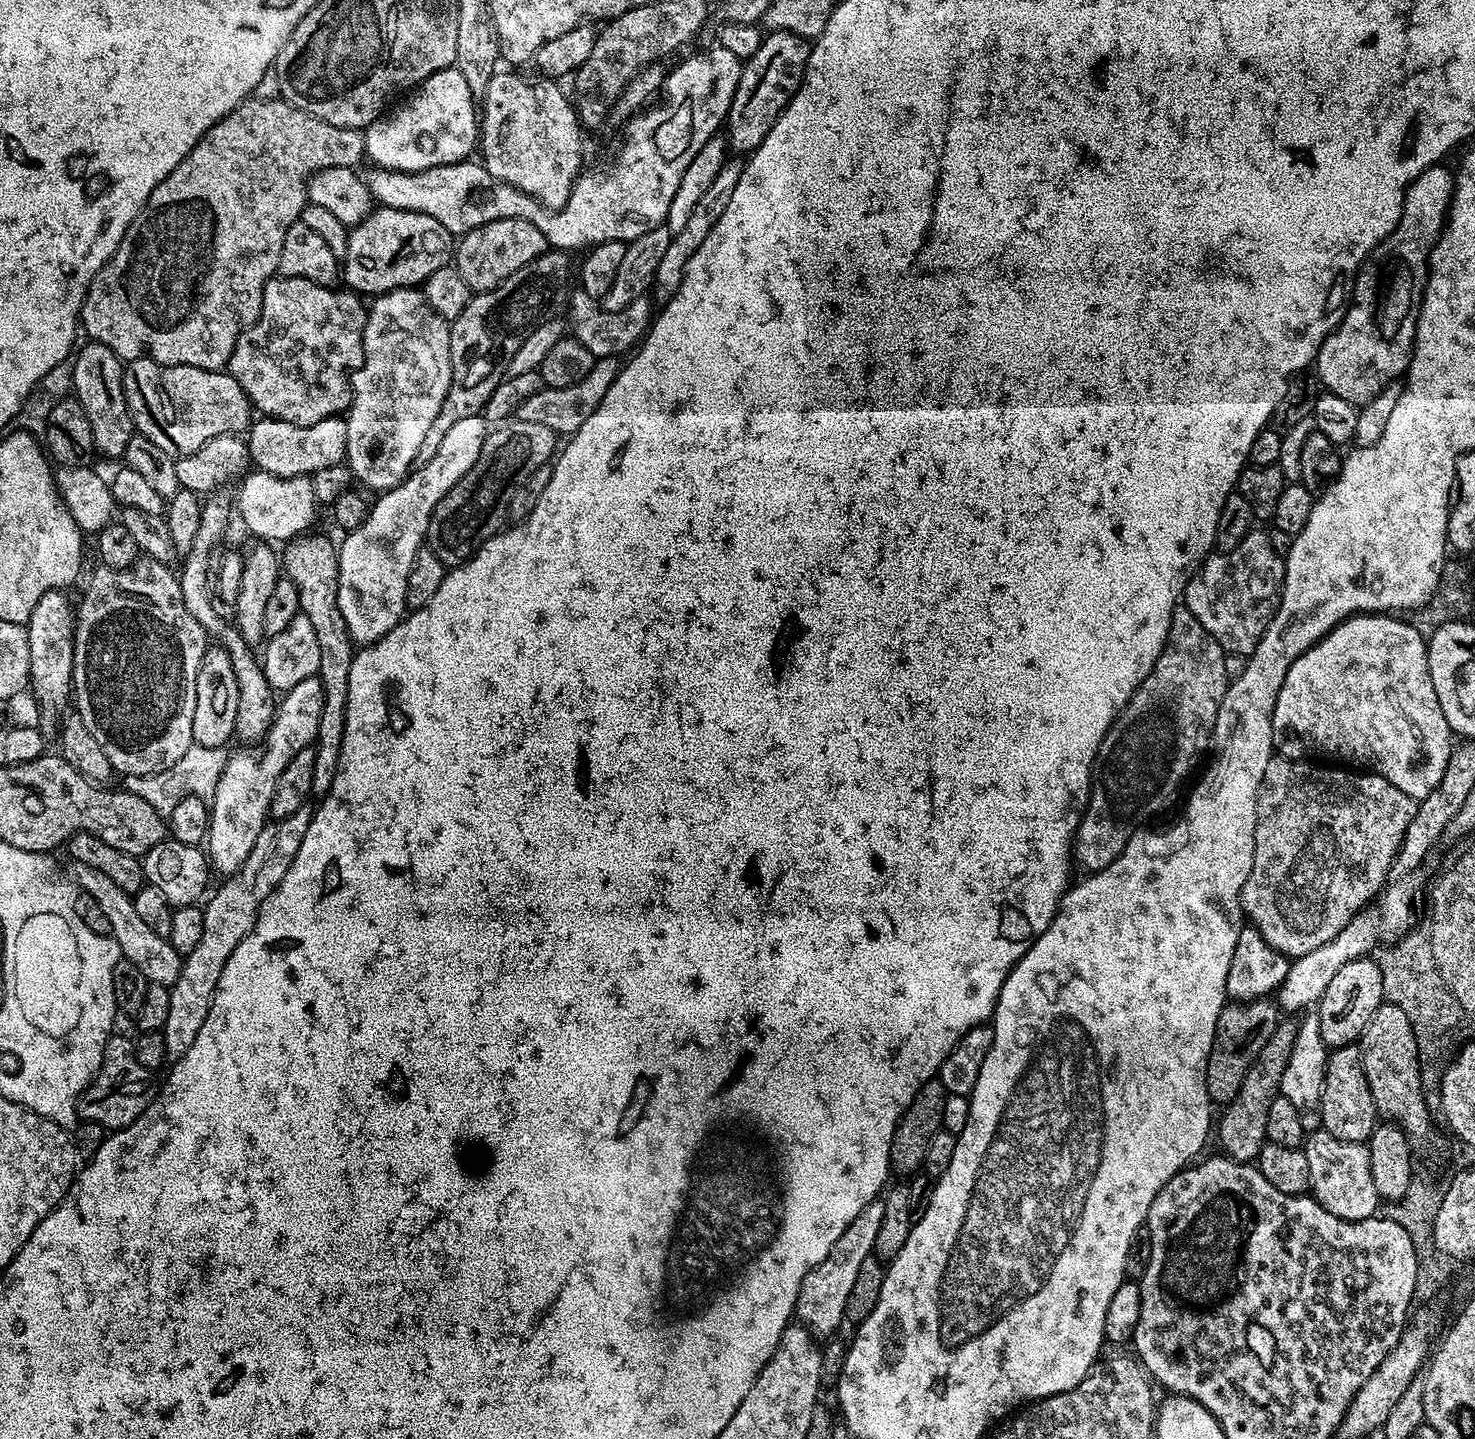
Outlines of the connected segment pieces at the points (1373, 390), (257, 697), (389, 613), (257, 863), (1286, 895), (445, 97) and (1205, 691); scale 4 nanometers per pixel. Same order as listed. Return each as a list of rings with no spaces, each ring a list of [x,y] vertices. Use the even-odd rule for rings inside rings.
[[[1437,166],[1426,169],[1422,174],[1418,174],[1418,178],[1414,178],[1414,182],[1404,192],[1404,209],[1400,215],[1400,221],[1382,243],[1372,252],[1372,255],[1365,260],[1360,267],[1360,271],[1356,273],[1356,282],[1352,285],[1352,298],[1348,306],[1347,312],[1344,313],[1342,322],[1332,333],[1326,338],[1326,342],[1322,342],[1320,353],[1314,361],[1314,372],[1318,377],[1319,383],[1323,385],[1327,391],[1344,398],[1346,402],[1350,402],[1355,406],[1363,406],[1371,402],[1377,394],[1392,380],[1400,380],[1408,371],[1408,364],[1412,361],[1412,343],[1416,340],[1416,320],[1420,316],[1420,304],[1424,300],[1424,288],[1428,285],[1428,258],[1432,254],[1432,248],[1440,239],[1440,234],[1444,230],[1444,225],[1448,219],[1448,209],[1452,206],[1452,195],[1456,189],[1456,177],[1453,169],[1444,168],[1445,166]]]
[[[220,490],[209,495],[202,503],[202,514],[198,522],[198,534],[194,538],[194,546],[183,557],[184,569],[179,569],[178,575],[182,586],[182,602],[186,610],[204,627],[209,637],[215,638],[230,654],[230,662],[234,662],[234,678],[238,678],[238,718],[236,719],[236,736],[244,742],[260,742],[268,734],[272,717],[276,714],[277,697],[266,680],[261,661],[254,653],[253,645],[246,643],[242,634],[231,623],[228,624],[220,617],[221,609],[214,603],[214,594],[206,590],[206,569],[209,567],[210,556],[217,551],[216,547],[224,536],[224,523],[233,519],[234,504],[227,496],[227,491]],[[212,600],[213,604],[212,605]],[[256,740],[256,741],[252,741]]]
[[[483,415],[454,422],[448,433],[442,434],[434,458],[409,471],[408,477],[397,488],[379,493],[375,497],[376,504],[374,500],[368,509],[366,522],[351,529],[345,535],[348,537],[339,541],[338,610],[342,610],[342,618],[346,618],[346,630],[353,645],[375,644],[404,619],[406,582],[418,550],[425,547],[430,518],[438,502],[442,502],[442,498],[458,486],[470,466],[478,462],[482,442],[486,442],[489,431],[490,426]]]
[[[305,806],[289,817],[273,819],[265,824],[262,834],[258,834],[254,842],[254,850],[246,854],[246,862],[242,862],[239,872],[227,877],[223,881],[224,885],[207,897],[203,905],[202,942],[198,942],[198,946],[194,946],[194,950],[183,957],[178,982],[174,982],[170,989],[170,1015],[166,1017],[166,1026],[162,1029],[169,1061],[175,1062],[182,1058],[182,1054],[190,1050],[194,1038],[198,1038],[198,1030],[202,1030],[202,1022],[206,1022],[206,1014],[210,1014],[210,1002],[216,993],[218,978],[222,978],[222,966],[226,966],[238,942],[250,934],[262,902],[266,902],[278,882],[286,878],[290,862],[294,862],[298,846],[302,846],[302,838],[306,838],[312,813],[313,809]]]
[[[1273,755],[1271,762],[1266,766],[1266,774],[1260,783],[1260,792],[1256,796],[1256,833],[1254,834],[1254,862],[1250,874],[1240,891],[1241,909],[1250,921],[1251,927],[1258,929],[1262,938],[1274,950],[1278,950],[1283,956],[1295,958],[1302,954],[1310,954],[1310,950],[1318,950],[1318,946],[1326,946],[1330,938],[1338,935],[1351,920],[1357,919],[1367,900],[1375,901],[1381,895],[1380,887],[1388,880],[1388,871],[1393,871],[1396,863],[1396,855],[1404,841],[1406,830],[1416,813],[1417,800],[1410,798],[1410,794],[1404,794],[1398,790],[1386,778],[1375,774],[1369,774],[1364,770],[1349,770],[1344,766],[1324,766],[1319,768],[1319,763],[1308,760],[1289,760],[1287,756]]]
[[[453,66],[438,70],[416,85],[414,91],[405,95],[395,107],[385,111],[380,119],[363,129],[365,157],[369,161],[372,159],[371,163],[377,168],[399,172],[421,172],[434,166],[459,164],[460,161],[469,159],[473,155],[472,151],[475,153],[478,148],[478,106],[474,103],[470,86],[466,86],[466,78],[462,78],[458,69]]]
[[[1178,606],[1172,611],[1172,621],[1170,622],[1170,630],[1168,631],[1168,643],[1165,644],[1162,654],[1158,658],[1158,662],[1152,668],[1152,673],[1144,680],[1140,681],[1139,687],[1136,688],[1132,696],[1124,705],[1117,719],[1113,720],[1108,733],[1104,735],[1104,741],[1100,744],[1100,753],[1096,756],[1094,765],[1094,783],[1092,786],[1092,795],[1088,797],[1088,810],[1083,813],[1080,818],[1080,826],[1076,831],[1074,841],[1074,860],[1077,865],[1080,864],[1089,873],[1100,872],[1106,866],[1110,866],[1110,862],[1114,862],[1123,854],[1124,847],[1130,842],[1130,838],[1136,832],[1141,831],[1142,826],[1151,816],[1156,816],[1172,799],[1176,796],[1176,791],[1184,784],[1184,779],[1192,772],[1192,767],[1196,764],[1196,759],[1204,752],[1204,747],[1209,747],[1210,741],[1213,739],[1216,730],[1216,719],[1218,718],[1218,706],[1222,702],[1222,698],[1226,694],[1230,679],[1226,672],[1225,650],[1222,645],[1217,642],[1211,634],[1206,630],[1206,626],[1202,626],[1202,622],[1198,622],[1198,618],[1194,618],[1194,614],[1190,614],[1190,610],[1183,606]]]

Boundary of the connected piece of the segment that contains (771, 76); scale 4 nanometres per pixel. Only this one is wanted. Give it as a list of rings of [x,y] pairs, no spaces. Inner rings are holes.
[[[768,32],[761,39],[756,53],[741,67],[738,90],[734,90],[734,98],[730,102],[726,117],[726,144],[731,151],[733,148],[736,152],[751,154],[766,134],[770,134],[773,122],[800,88],[809,51],[809,41],[798,34]]]

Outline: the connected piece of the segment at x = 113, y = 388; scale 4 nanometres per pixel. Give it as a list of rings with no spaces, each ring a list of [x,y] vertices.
[[[89,342],[78,349],[74,356],[71,391],[80,401],[82,410],[86,410],[86,418],[90,418],[96,452],[104,456],[123,457],[134,434],[134,425],[124,393],[124,364],[114,350],[110,350],[110,346]]]

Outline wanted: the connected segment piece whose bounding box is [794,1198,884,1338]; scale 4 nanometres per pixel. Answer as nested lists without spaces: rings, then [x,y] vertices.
[[[883,1199],[871,1200],[866,1210],[862,1210],[862,1214],[858,1214],[858,1218],[854,1218],[854,1222],[846,1226],[846,1230],[842,1230],[842,1238],[834,1242],[828,1257],[818,1266],[814,1266],[810,1274],[806,1274],[798,1290],[794,1316],[805,1328],[811,1330],[813,1336],[831,1337],[837,1331],[835,1328],[845,1323],[846,1298],[850,1298],[850,1290],[854,1287],[862,1262],[867,1256],[873,1255],[878,1238],[878,1226],[882,1226],[883,1213]]]

